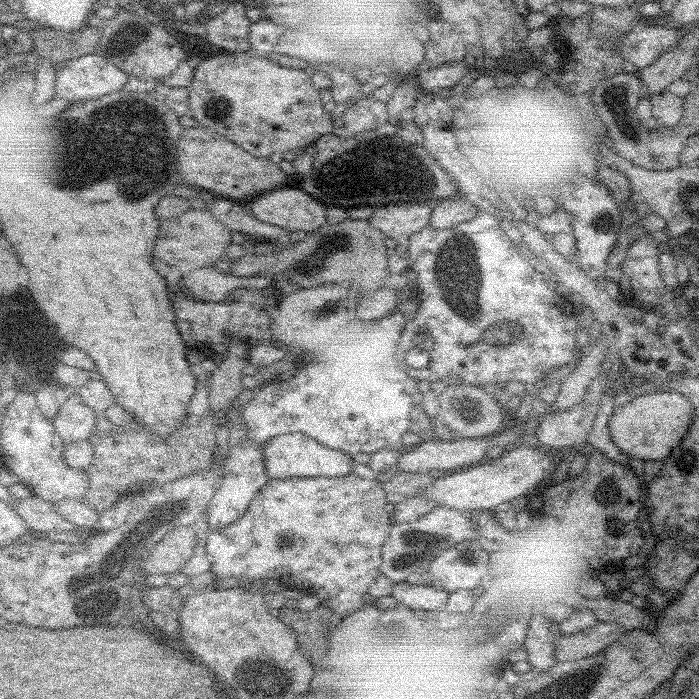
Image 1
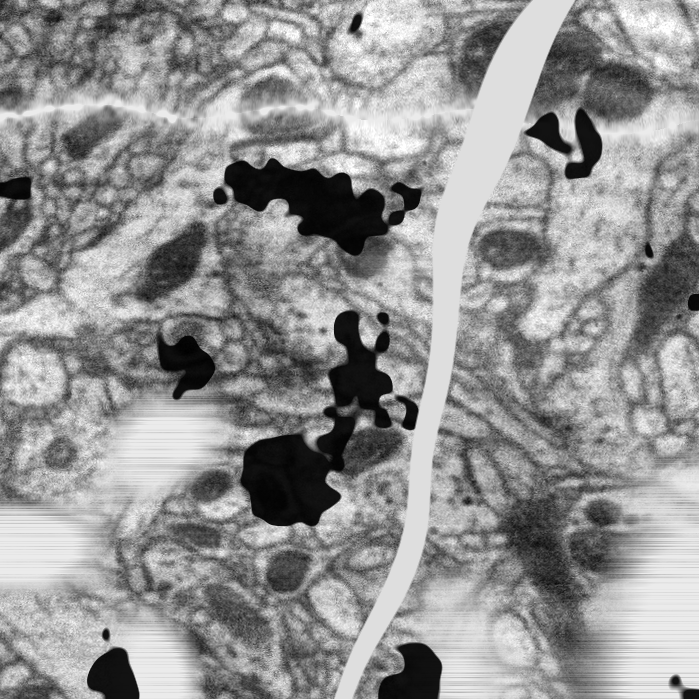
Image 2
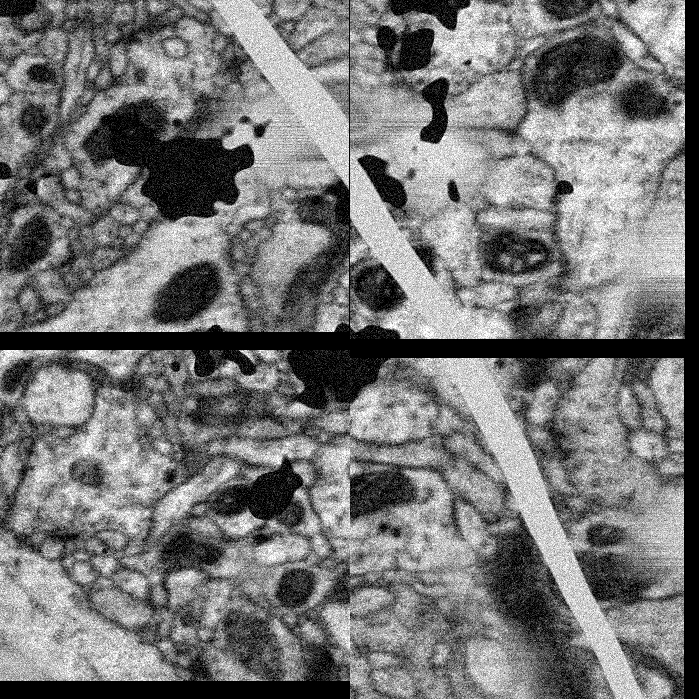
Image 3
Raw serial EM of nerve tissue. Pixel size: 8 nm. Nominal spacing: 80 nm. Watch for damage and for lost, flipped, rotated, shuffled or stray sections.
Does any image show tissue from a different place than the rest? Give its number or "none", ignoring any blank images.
none

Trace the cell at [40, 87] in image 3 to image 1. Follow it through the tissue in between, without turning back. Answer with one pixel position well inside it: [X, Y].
[667, 109]

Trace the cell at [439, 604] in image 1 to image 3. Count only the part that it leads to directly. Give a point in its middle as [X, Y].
[293, 548]

